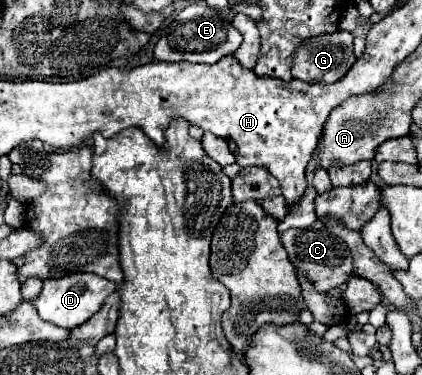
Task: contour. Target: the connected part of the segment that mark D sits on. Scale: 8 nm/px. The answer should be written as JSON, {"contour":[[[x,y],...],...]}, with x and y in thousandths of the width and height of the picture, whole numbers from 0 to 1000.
{"contour":[[[180,725],[180,731],[147,736],[147,741],[109,741],[100,779],[90,784],[85,800],[76,800],[76,816],[90,827],[100,853],[123,859],[147,875],[180,875],[199,864],[213,843],[223,843],[242,821],[256,784],[265,784],[270,773],[275,773],[275,757],[256,752],[251,741],[232,731]]]}

